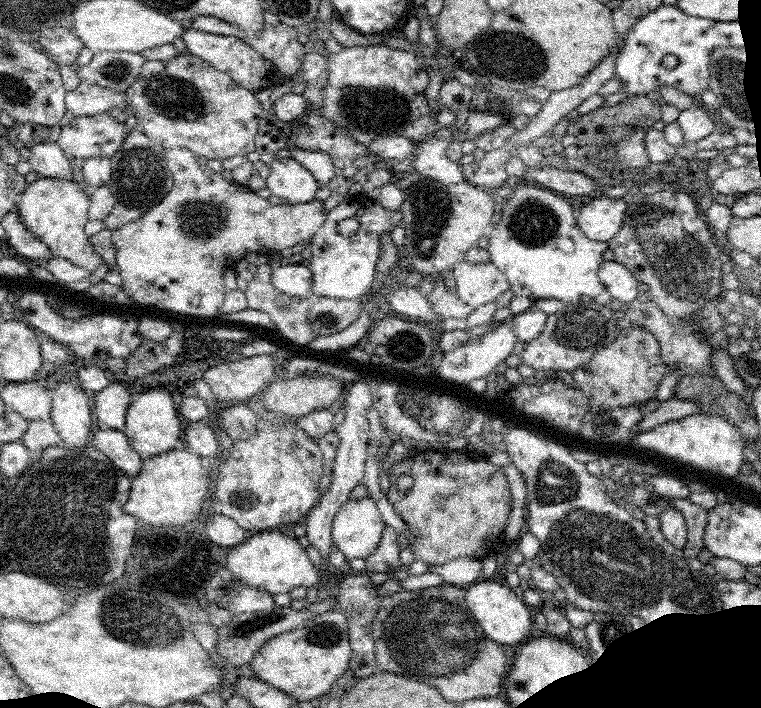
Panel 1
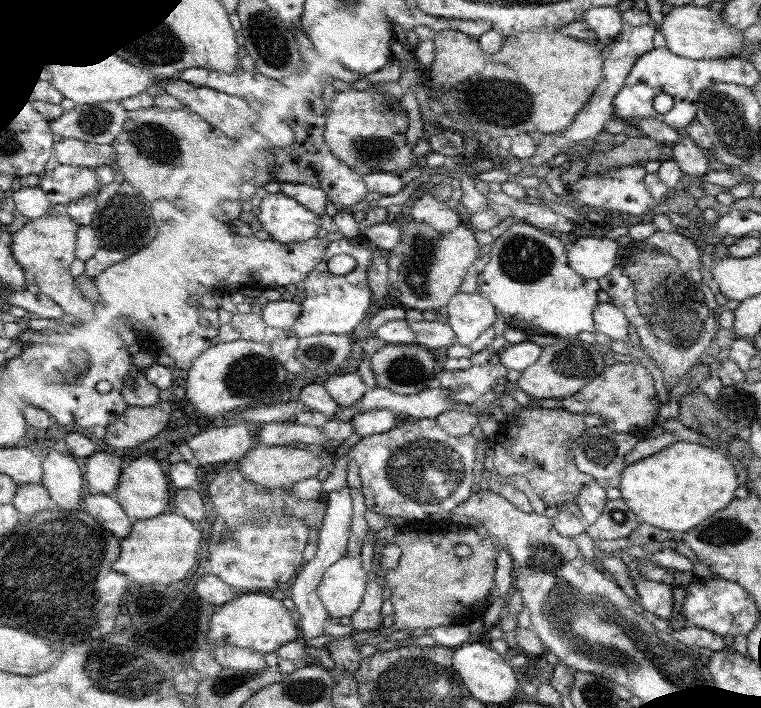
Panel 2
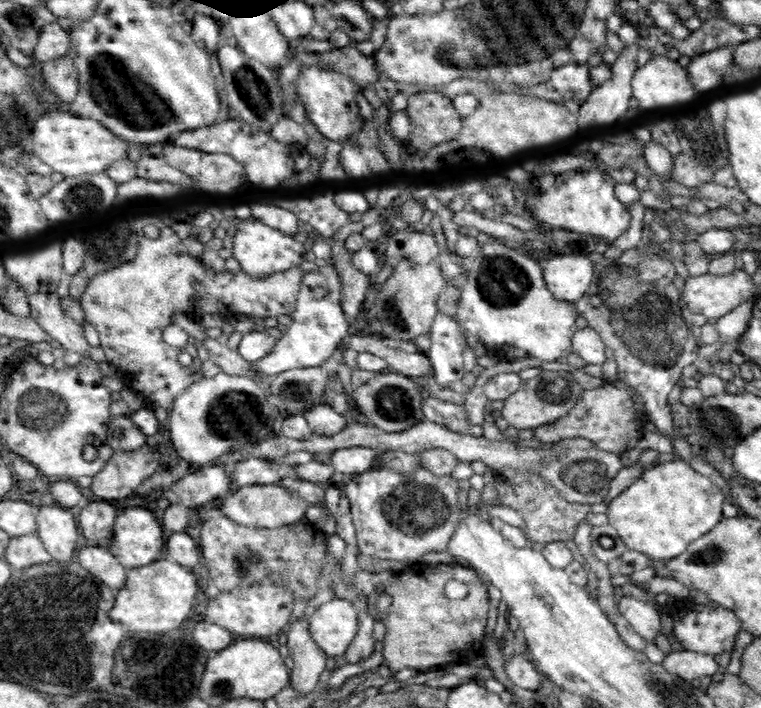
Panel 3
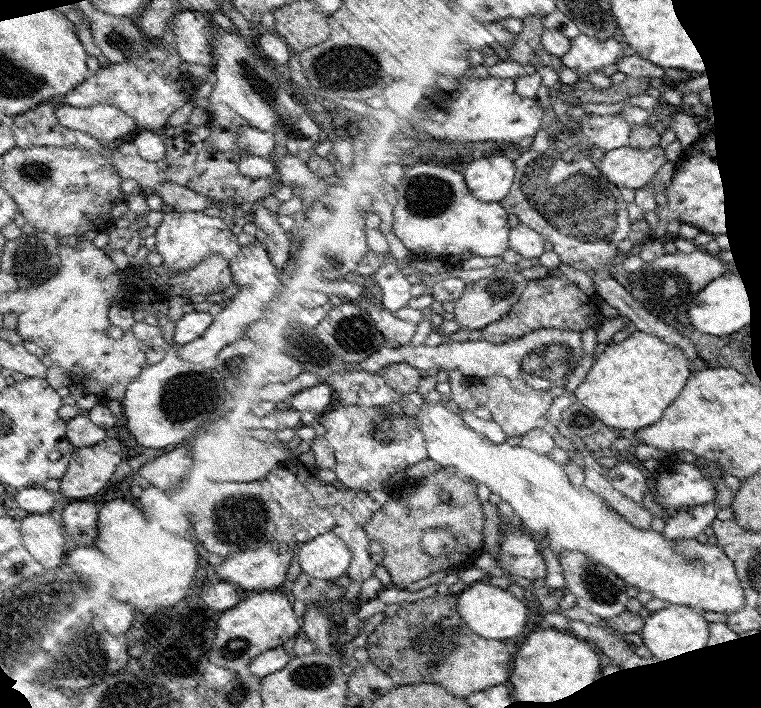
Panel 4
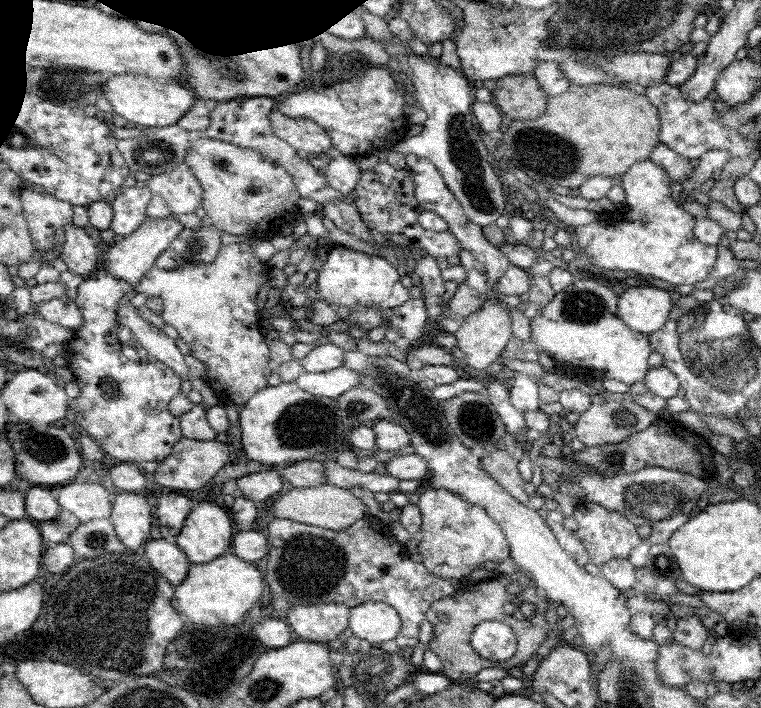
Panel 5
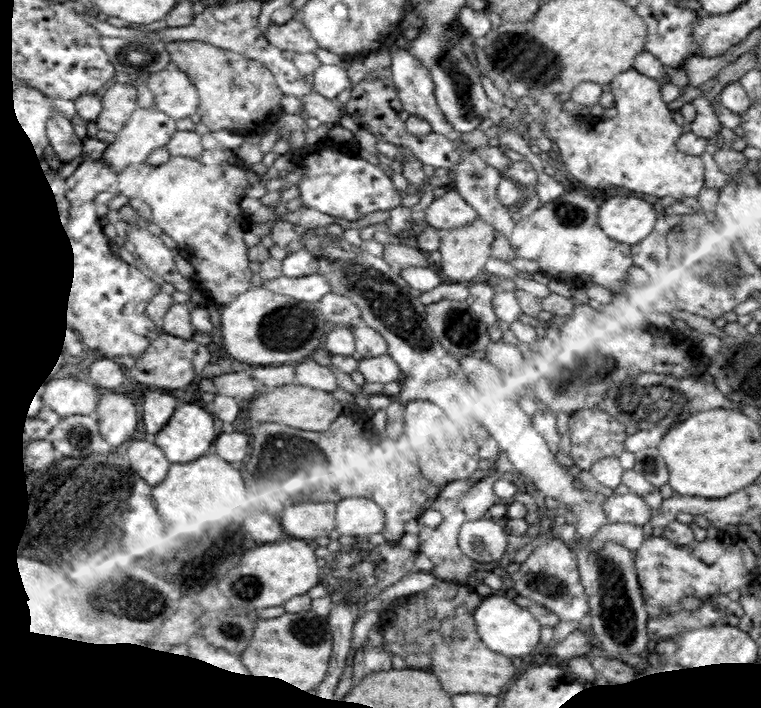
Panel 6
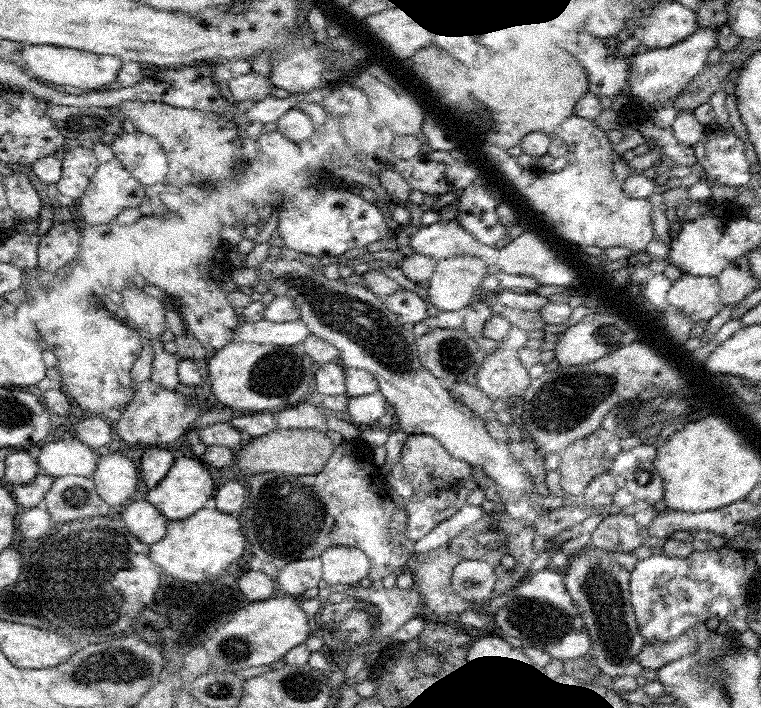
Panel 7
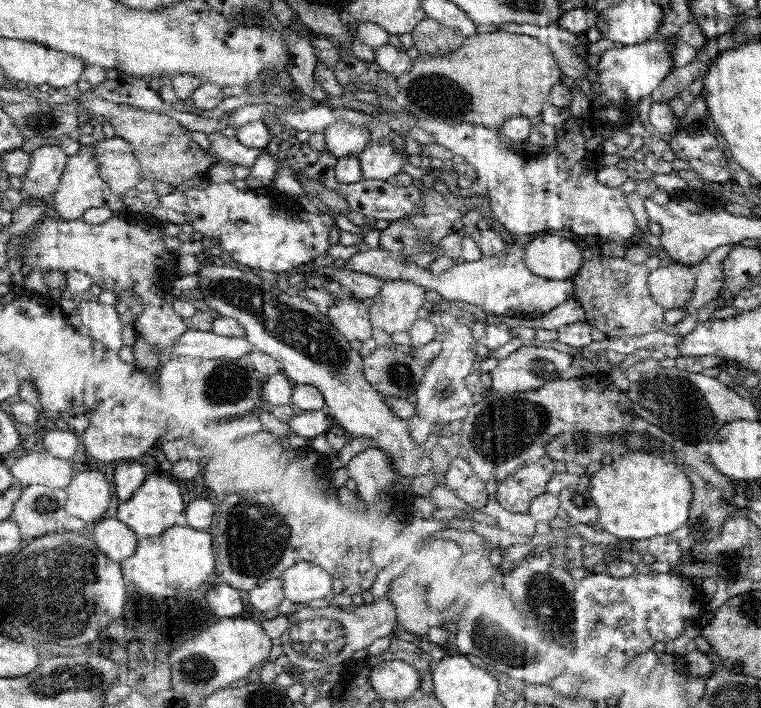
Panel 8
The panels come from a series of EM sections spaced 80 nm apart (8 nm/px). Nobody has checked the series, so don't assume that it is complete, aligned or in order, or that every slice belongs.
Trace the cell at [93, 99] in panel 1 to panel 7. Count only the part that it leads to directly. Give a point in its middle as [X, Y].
[141, 153]

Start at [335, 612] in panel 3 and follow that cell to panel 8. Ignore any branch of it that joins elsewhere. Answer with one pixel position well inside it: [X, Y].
[306, 582]

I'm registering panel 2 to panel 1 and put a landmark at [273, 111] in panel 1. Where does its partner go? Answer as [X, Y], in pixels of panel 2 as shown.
[267, 144]

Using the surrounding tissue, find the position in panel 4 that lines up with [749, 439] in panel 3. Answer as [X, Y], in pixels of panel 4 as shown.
[704, 294]

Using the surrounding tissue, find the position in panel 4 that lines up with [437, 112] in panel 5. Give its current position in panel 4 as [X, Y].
[224, 61]

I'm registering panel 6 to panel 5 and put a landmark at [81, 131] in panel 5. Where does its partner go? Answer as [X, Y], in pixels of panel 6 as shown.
[71, 28]

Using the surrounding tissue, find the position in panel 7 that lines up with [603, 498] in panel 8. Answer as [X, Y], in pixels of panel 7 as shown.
[665, 469]

